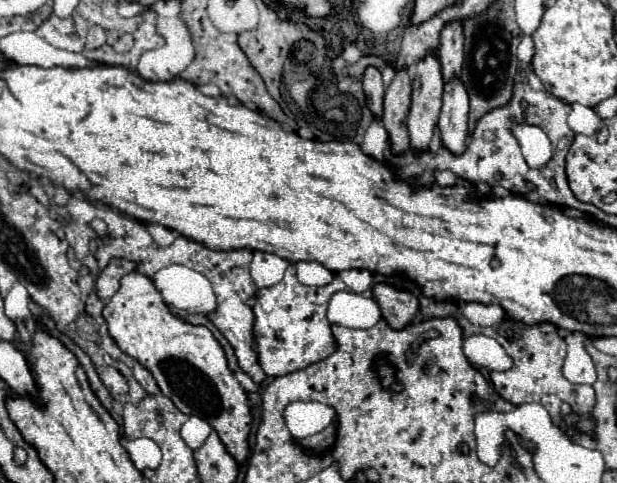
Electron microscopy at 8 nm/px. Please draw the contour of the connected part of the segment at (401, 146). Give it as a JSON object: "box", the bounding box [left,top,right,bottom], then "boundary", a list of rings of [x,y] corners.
{"box":[383,69,411,155],"boundary":[[[405,69],[397,71],[393,83],[385,91],[385,111],[383,111],[383,125],[389,135],[391,151],[401,155],[409,149],[409,135],[407,135],[407,115],[411,105],[411,79]]]}

